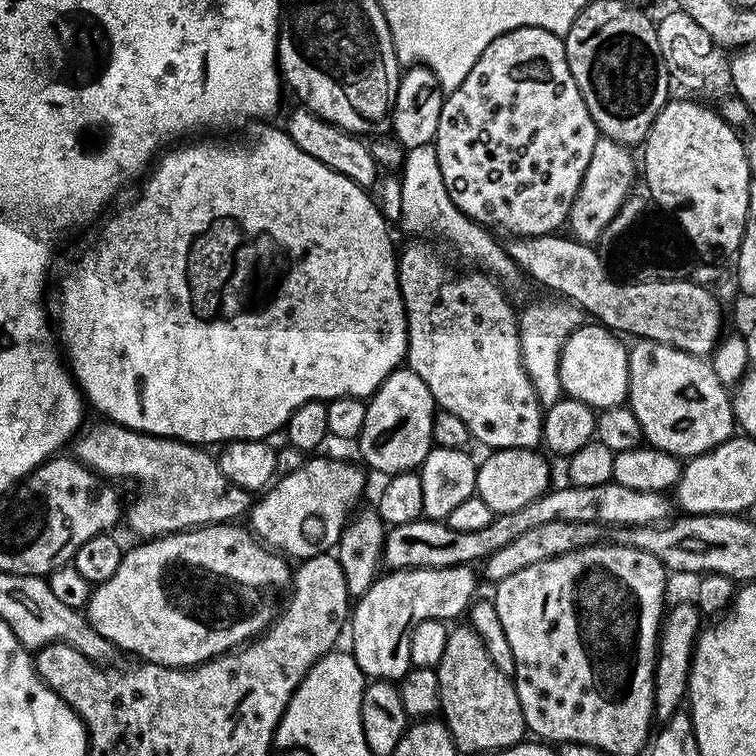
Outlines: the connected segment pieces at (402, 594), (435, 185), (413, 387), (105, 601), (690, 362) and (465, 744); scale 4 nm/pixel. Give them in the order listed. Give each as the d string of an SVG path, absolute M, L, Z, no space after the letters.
M455 564L453 568L388 570L377 576L350 612L350 651L365 677L400 681L412 667L410 634L414 634L414 626L427 620L452 622L455 616L463 617L477 595L476 576L478 580L477 569L466 564Z
M416 150L420 152L409 151L403 163L402 174L399 177L401 186L402 208L400 220L412 232L417 232L417 237L432 238L428 236L445 236L452 243L452 248L464 260L469 260L469 265L479 266L481 269L487 270L489 273L504 272L508 267L513 267L511 257L505 252L505 247L495 240L493 233L485 228L483 224L477 224L466 214L462 214L456 210L454 202L450 198L450 194L446 190L446 186L442 182L442 170L438 170L438 158L435 151L432 150Z
M397 367L389 372L380 389L372 393L367 405L366 422L362 422L358 437L359 459L369 469L372 467L376 472L384 472L385 477L419 469L428 451L434 446L432 419L438 411L436 399L430 394L426 382L422 382L422 378L418 378L418 374L414 374L408 367Z
M236 522L205 524L187 532L148 538L137 548L128 548L118 570L93 587L86 609L88 623L119 651L133 652L141 661L167 668L193 668L259 637L276 619L276 599L291 585L293 569L281 553L261 544L247 527L240 526Z
M637 339L636 345L628 348L628 399L627 407L632 409L644 432L644 440L653 448L660 448L672 456L691 458L726 442L734 434L732 400L725 385L718 382L711 363L707 359L691 356L671 344Z
M470 626L453 627L446 638L446 650L442 653L442 662L436 665L438 686L440 687L440 712L444 725L450 730L456 743L457 753L488 752L495 754L499 748L513 748L525 739L526 729L522 718L522 706L518 702L516 685L509 673L498 670L478 634Z

